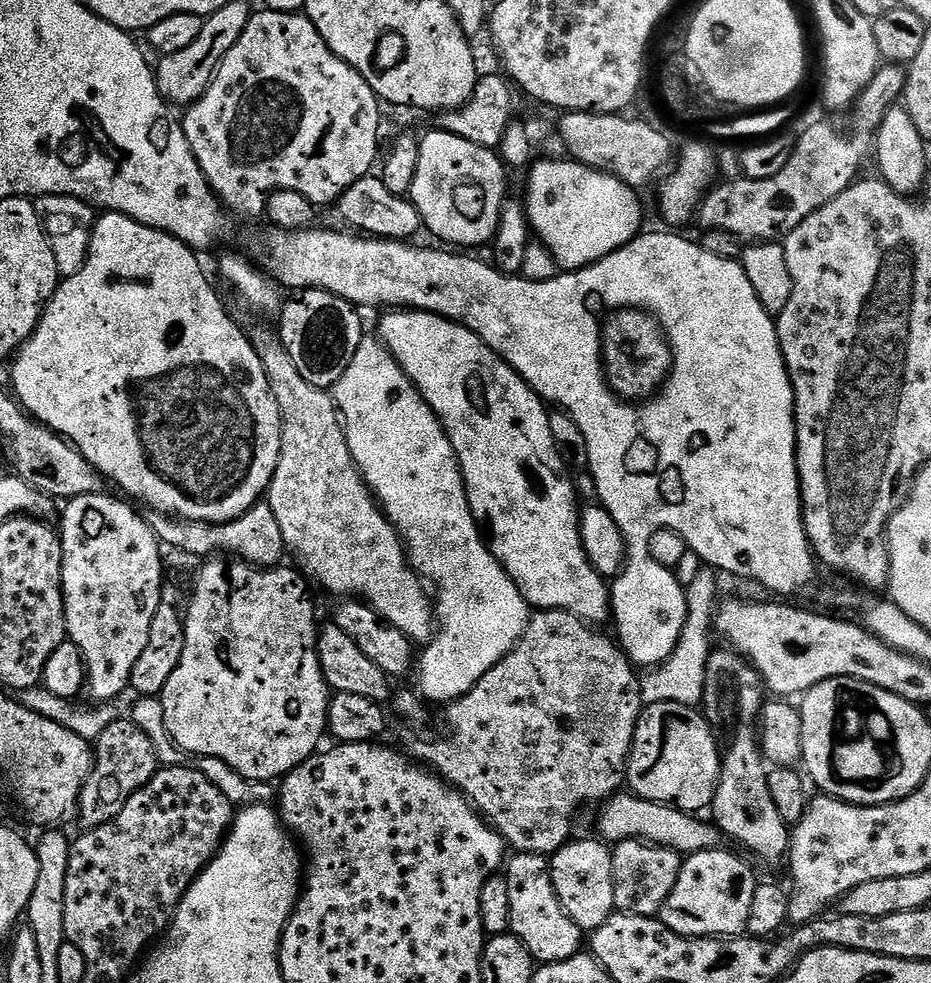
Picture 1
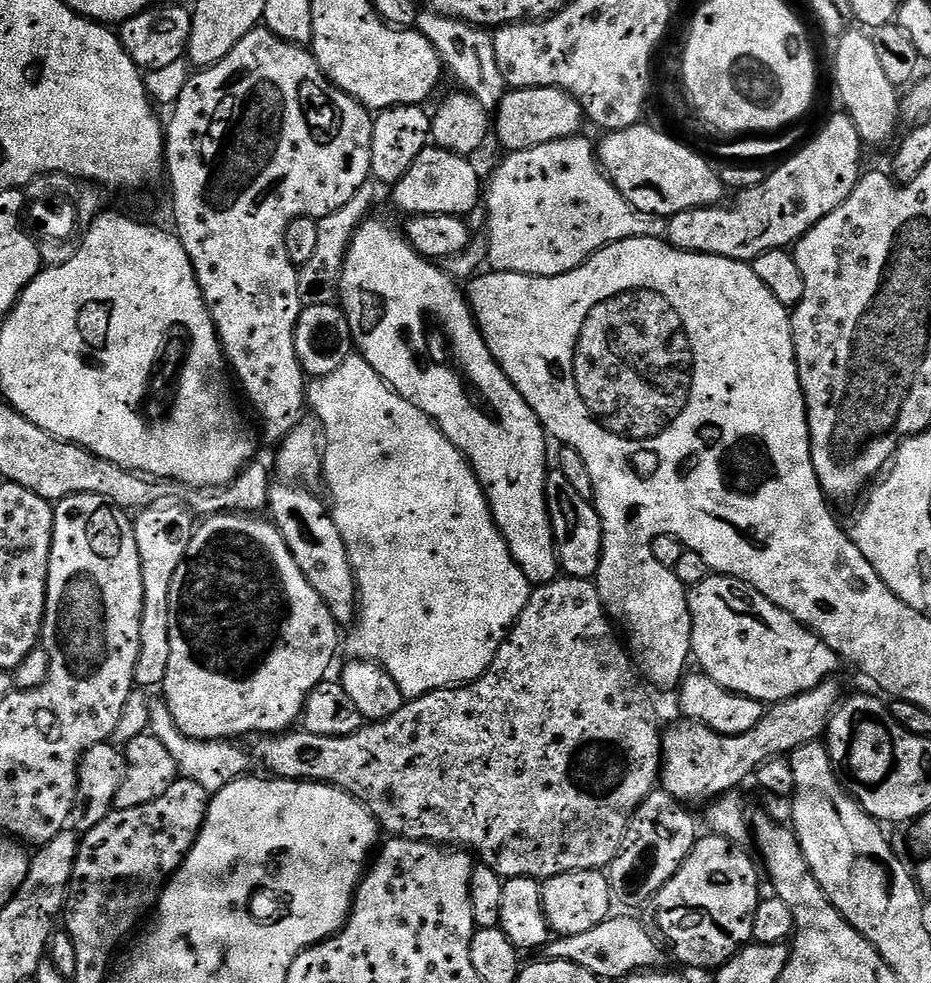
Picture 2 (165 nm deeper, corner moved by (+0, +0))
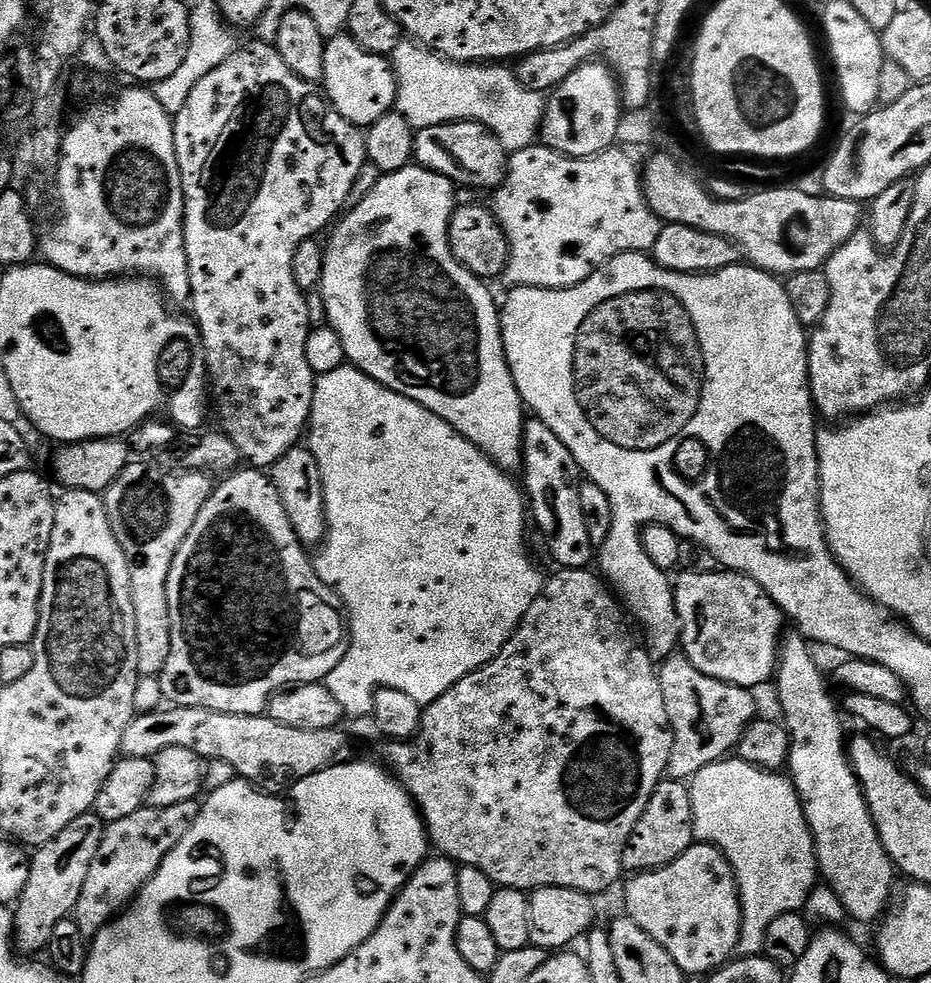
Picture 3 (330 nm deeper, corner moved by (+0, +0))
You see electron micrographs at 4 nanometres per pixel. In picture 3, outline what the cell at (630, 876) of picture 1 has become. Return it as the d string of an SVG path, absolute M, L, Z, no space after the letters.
M665 778L654 790L642 818L638 818L634 834L630 834L630 842L622 854L624 872L635 874L658 870L686 854L686 850L693 843L694 826L688 784L675 778Z

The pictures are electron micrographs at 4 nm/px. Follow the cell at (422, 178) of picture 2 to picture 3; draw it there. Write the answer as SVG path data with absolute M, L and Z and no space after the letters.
M409 166L397 172L381 175L377 185L362 198L360 204L351 209L331 229L331 232L333 231L332 241L327 241L326 244L324 269L318 291L325 302L327 323L336 331L338 338L342 338L344 355L351 367L360 368L382 386L418 402L426 410L430 410L438 418L442 418L455 432L466 437L471 444L478 446L478 450L485 452L499 468L512 474L515 473L515 468L517 471L524 463L526 409L523 398L518 394L518 386L514 382L508 359L504 353L498 300L492 297L492 292L488 289L491 287L470 270L466 270L466 266L462 266L452 253L452 244L448 240L448 228L452 225L452 213L458 207L455 191L457 192L457 189L450 178L446 178L442 174L434 174L419 166Z

